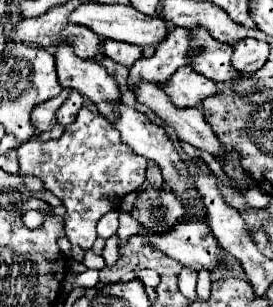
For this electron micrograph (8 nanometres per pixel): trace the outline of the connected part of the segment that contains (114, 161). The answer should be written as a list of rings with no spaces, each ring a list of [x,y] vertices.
[[[81,108],[77,120],[65,128],[65,134],[59,140],[31,140],[17,148],[19,174],[39,178],[45,190],[51,190],[61,200],[67,210],[67,238],[83,250],[93,248],[93,242],[97,240],[95,226],[101,216],[115,210],[123,196],[145,182],[147,160],[133,154],[125,144],[118,143],[118,138],[120,133],[104,116],[95,110]]]

